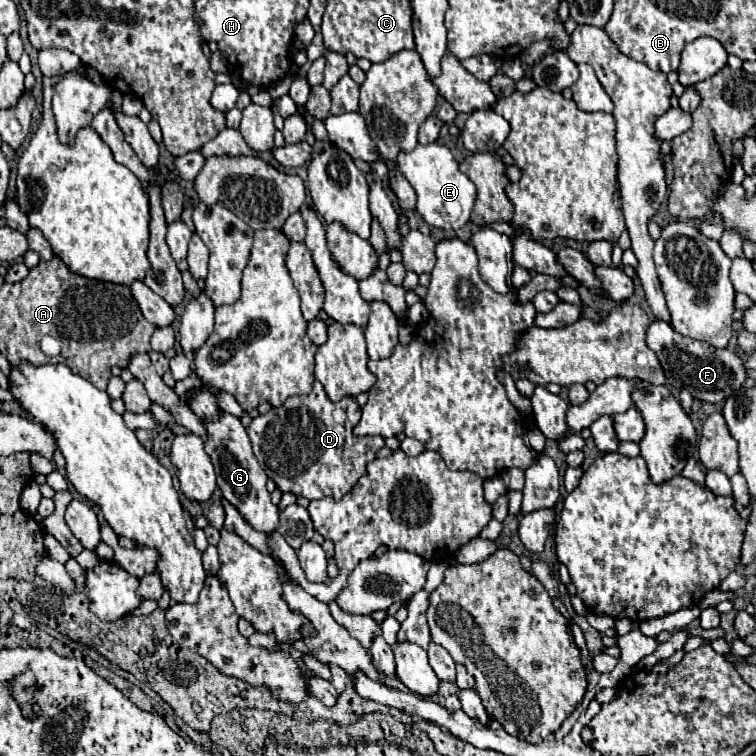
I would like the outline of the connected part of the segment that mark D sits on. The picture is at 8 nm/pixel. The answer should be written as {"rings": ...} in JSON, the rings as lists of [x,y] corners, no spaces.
{"rings":[[[315,381],[309,397],[289,397],[283,407],[255,417],[247,433],[259,465],[281,491],[311,501],[323,497],[341,499],[365,473],[365,465],[375,459],[375,453],[385,447],[381,437],[353,435],[353,427],[359,419],[361,409],[353,397],[333,403],[323,385]]]}

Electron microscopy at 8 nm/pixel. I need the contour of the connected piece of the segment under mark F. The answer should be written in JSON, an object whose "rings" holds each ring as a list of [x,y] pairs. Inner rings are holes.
{"rings":[[[653,321],[647,327],[645,341],[647,341],[649,349],[653,349],[655,355],[659,357],[661,367],[667,375],[667,383],[673,387],[677,387],[677,383],[681,383],[681,387],[687,389],[695,399],[719,403],[719,401],[735,395],[745,381],[745,365],[737,353],[731,353],[729,349],[711,347],[705,341],[695,341],[695,339],[683,337],[677,331],[673,331],[673,327],[665,321]]]}

